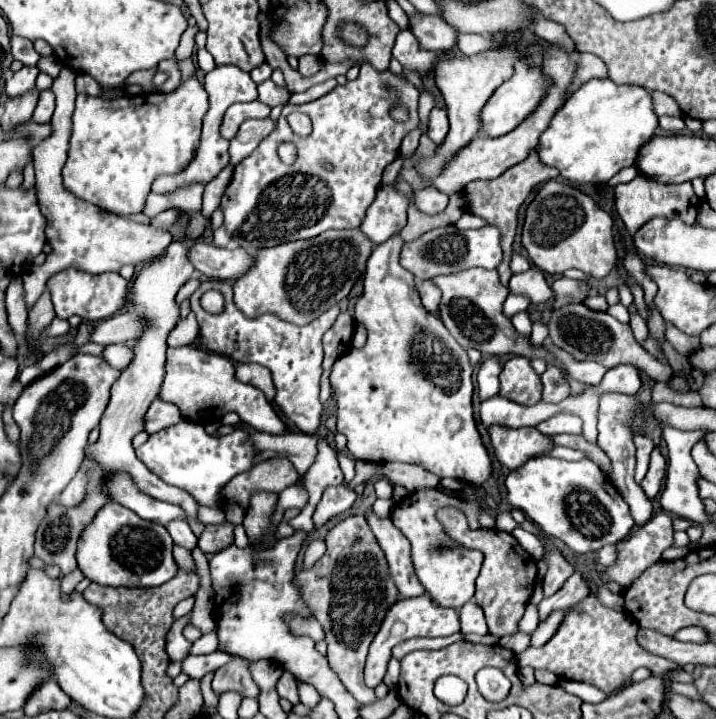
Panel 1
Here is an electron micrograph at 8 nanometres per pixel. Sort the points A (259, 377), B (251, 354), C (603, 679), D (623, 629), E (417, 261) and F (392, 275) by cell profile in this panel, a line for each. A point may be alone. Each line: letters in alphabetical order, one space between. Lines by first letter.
A
B
C D
E
F

